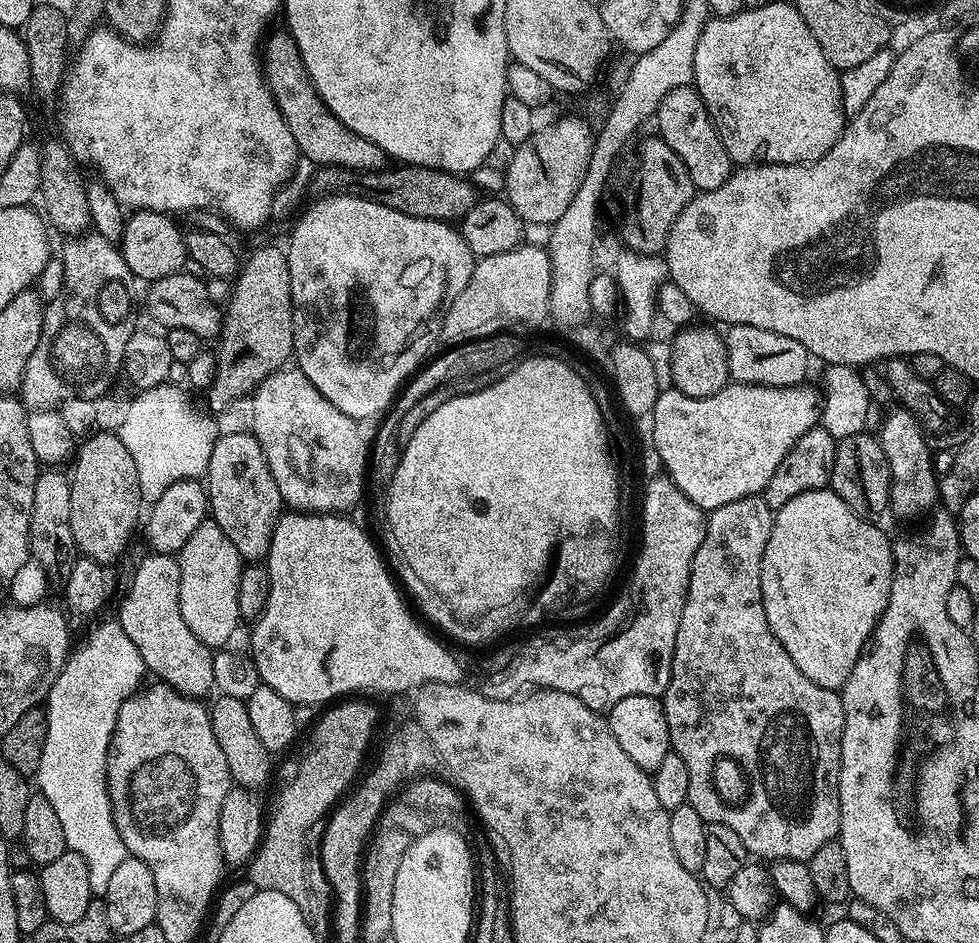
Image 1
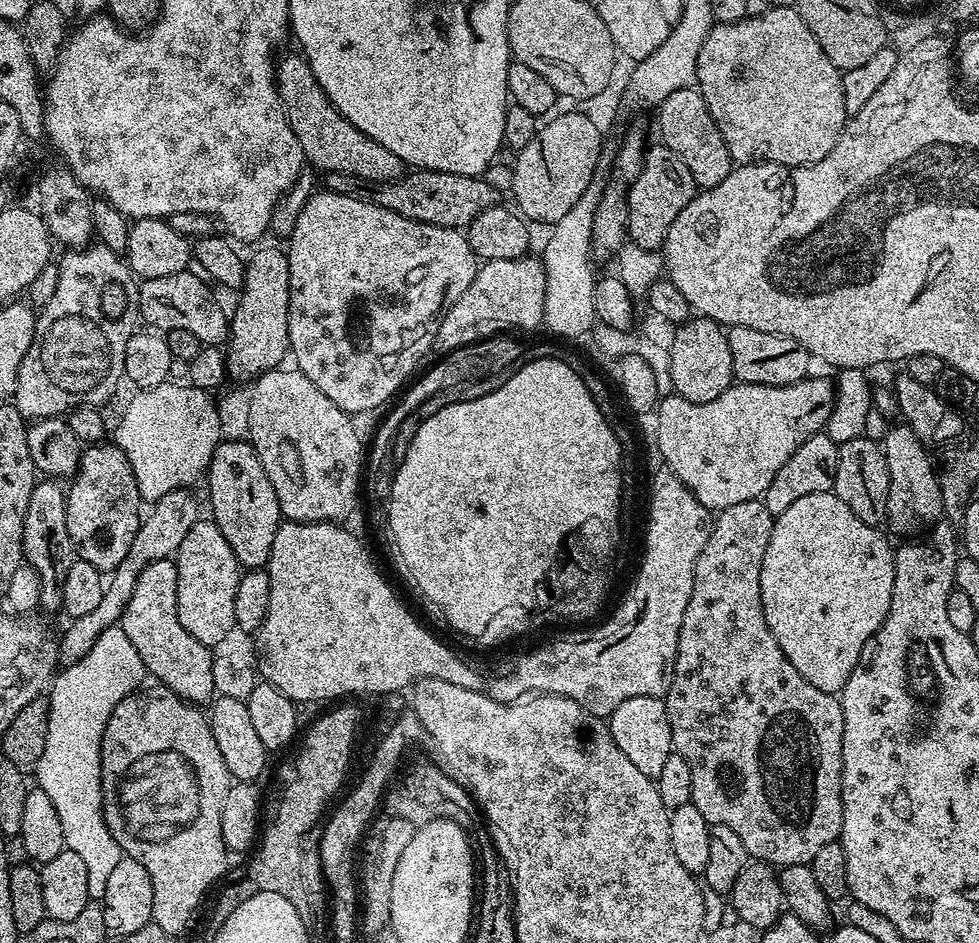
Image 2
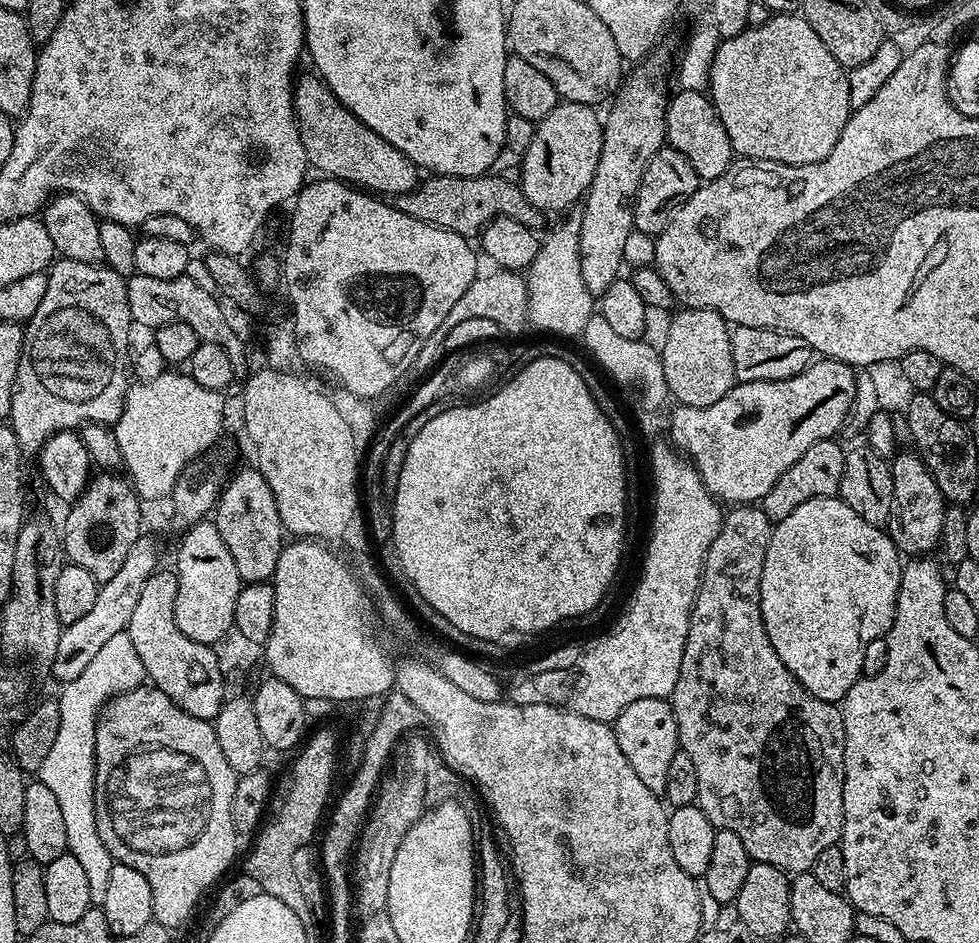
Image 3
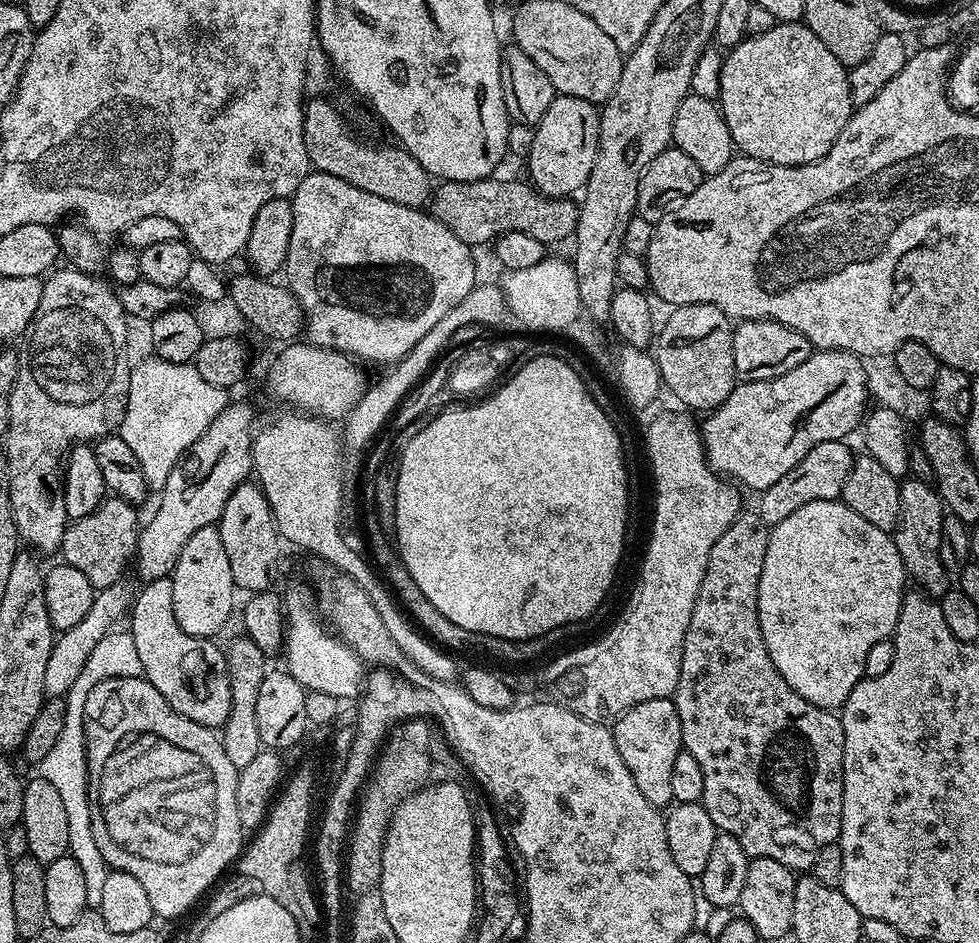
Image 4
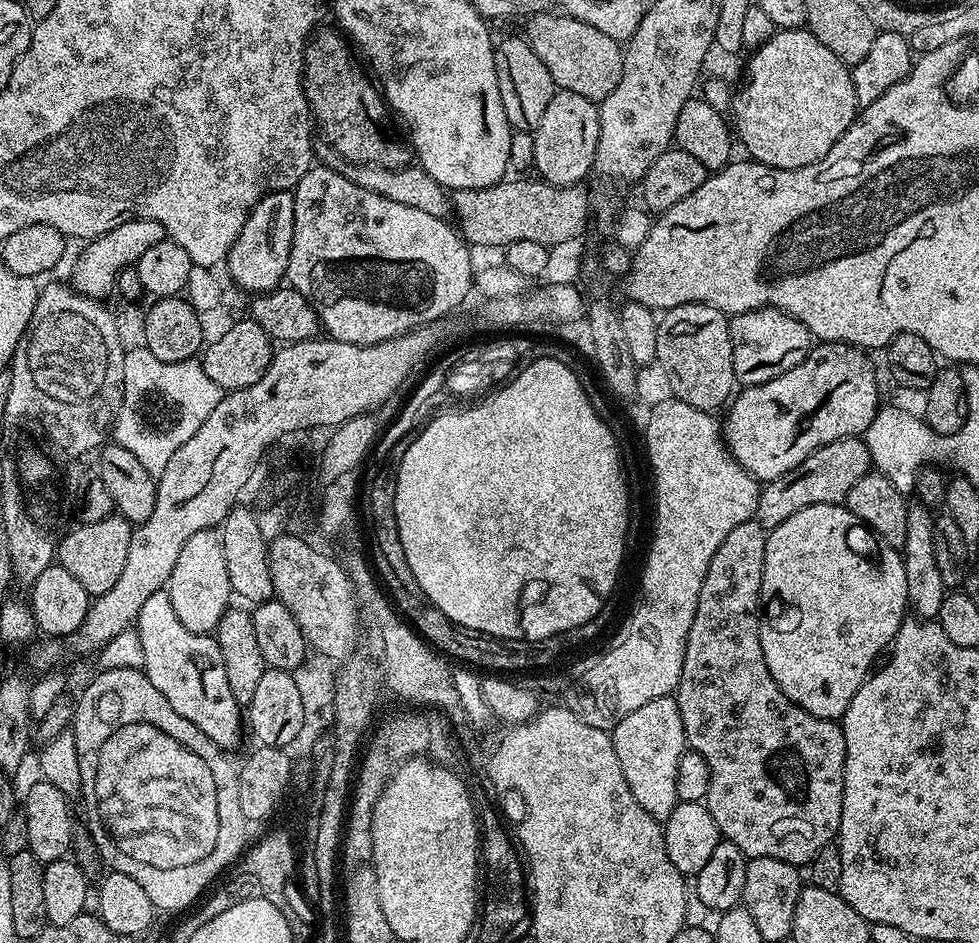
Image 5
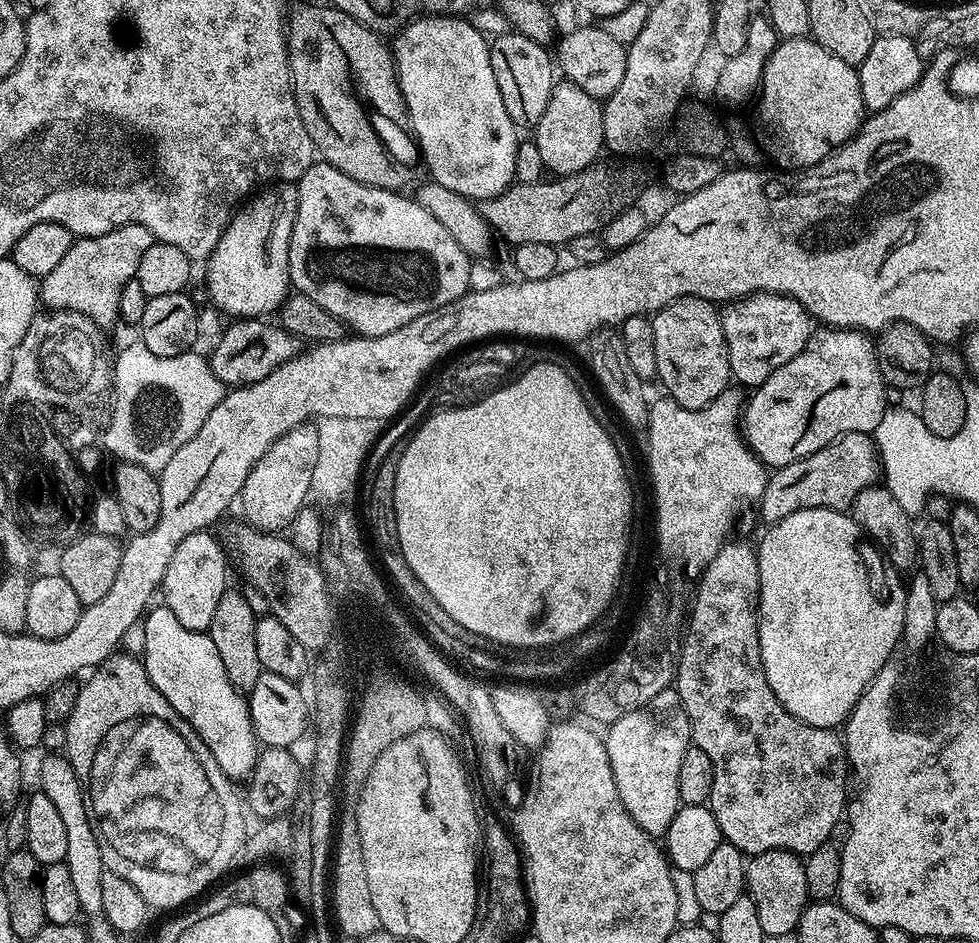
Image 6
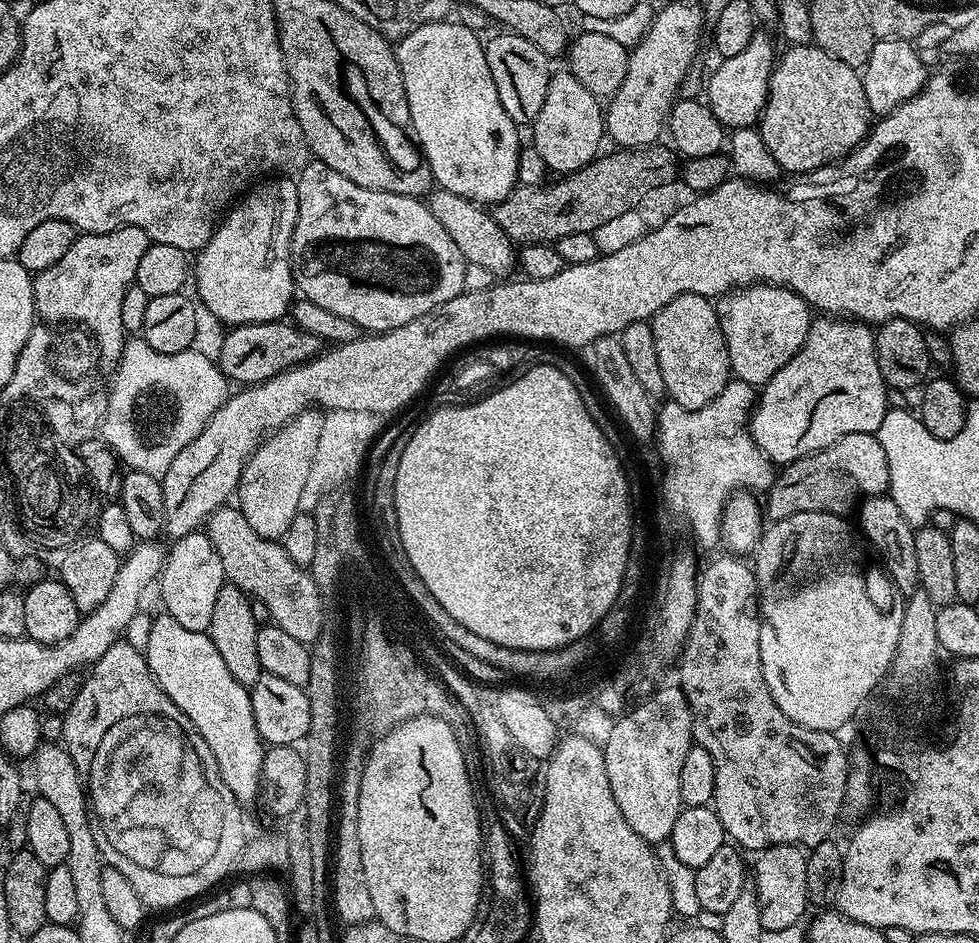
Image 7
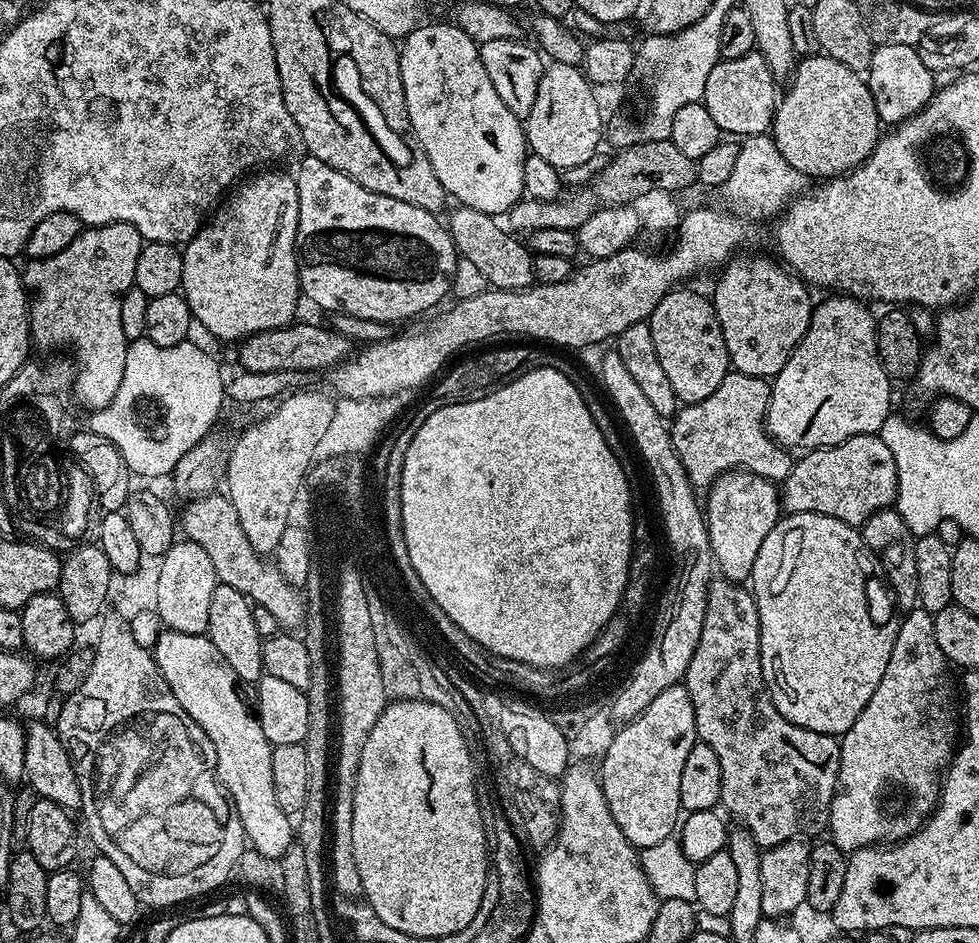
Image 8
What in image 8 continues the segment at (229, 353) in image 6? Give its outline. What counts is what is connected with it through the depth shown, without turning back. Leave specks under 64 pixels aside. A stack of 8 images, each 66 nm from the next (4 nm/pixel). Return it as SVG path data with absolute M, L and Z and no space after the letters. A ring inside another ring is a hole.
M293 322L286 328L275 328L269 332L259 332L245 336L239 341L240 364L245 372L298 371L303 374L316 372L319 368L332 368L349 359L354 352L353 341L347 340L341 332L320 324L300 324Z

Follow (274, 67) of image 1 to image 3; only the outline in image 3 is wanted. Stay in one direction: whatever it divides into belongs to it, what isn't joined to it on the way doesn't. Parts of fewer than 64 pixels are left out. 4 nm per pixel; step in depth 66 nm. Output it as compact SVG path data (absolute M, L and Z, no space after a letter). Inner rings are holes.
M302 76L292 89L292 109L296 112L296 125L306 158L315 171L316 168L320 171L317 173L384 198L401 196L416 187L418 169L414 161L406 158L402 150L390 146L386 138L370 130L352 111L342 106L319 76Z

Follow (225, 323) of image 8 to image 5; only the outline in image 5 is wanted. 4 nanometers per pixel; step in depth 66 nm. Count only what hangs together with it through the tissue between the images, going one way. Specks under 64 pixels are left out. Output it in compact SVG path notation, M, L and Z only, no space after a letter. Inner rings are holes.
M271 192L261 198L246 218L246 226L242 226L242 234L234 242L228 252L226 269L232 280L248 294L271 292L281 287L288 274L288 259L294 238L294 198L292 192Z

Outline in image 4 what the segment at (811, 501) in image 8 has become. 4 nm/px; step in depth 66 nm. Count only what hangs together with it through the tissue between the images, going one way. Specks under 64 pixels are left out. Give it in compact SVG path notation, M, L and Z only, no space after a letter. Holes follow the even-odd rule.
M831 440L830 442L818 442L794 470L782 474L774 486L770 486L765 492L759 493L760 509L758 515L765 524L771 526L782 522L782 518L790 518L794 510L802 510L810 502L822 502L823 500L840 500L846 486L846 474L850 474L854 452L847 448L844 440Z

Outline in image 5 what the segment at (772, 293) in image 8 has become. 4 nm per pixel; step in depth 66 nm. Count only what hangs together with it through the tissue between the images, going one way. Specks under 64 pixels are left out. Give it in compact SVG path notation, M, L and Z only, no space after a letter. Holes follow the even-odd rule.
M759 308L737 312L729 319L730 345L733 347L733 368L741 385L770 382L786 370L794 370L814 347L814 337L802 322L777 308Z

